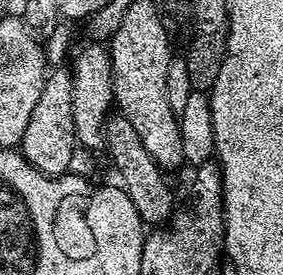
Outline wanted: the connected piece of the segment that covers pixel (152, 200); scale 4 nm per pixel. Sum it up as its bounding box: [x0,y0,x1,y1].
[104,114,176,226]

